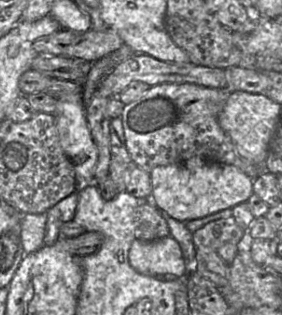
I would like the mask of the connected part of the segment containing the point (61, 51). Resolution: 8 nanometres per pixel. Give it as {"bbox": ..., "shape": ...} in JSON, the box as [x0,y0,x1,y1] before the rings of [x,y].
{"bbox":[33,27,124,62],"shape":[[[108,27],[105,31],[89,29],[86,32],[61,29],[38,39],[33,47],[38,55],[76,57],[96,62],[123,45],[124,42],[117,32]]]}

